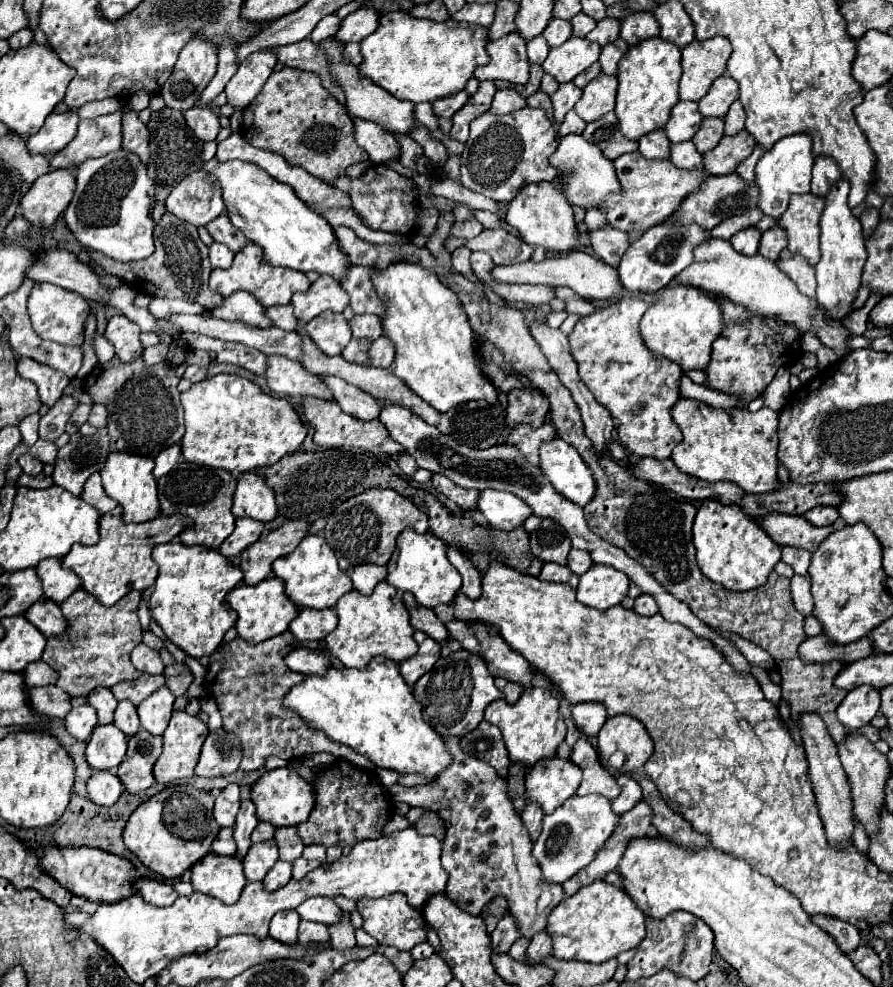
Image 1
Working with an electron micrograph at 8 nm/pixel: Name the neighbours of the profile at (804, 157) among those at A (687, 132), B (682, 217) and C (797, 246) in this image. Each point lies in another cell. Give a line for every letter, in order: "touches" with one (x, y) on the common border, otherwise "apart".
A: apart
B: touches (757, 193)
C: touches (789, 201)

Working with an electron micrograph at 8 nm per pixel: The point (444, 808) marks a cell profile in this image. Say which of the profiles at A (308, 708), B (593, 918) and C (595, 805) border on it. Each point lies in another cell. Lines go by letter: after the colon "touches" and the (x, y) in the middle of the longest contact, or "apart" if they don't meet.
A: touches (449, 765)
B: touches (547, 918)
C: touches (541, 869)

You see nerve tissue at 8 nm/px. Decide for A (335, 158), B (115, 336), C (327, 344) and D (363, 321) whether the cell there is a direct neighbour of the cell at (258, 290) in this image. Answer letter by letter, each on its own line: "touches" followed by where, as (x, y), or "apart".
A: apart
B: apart
C: apart
D: apart

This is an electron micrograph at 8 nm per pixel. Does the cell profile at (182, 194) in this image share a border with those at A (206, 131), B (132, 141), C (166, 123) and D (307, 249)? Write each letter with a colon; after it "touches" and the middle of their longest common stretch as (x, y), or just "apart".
A: apart
B: apart
C: touches (180, 181)
D: touches (218, 185)

